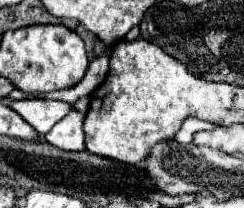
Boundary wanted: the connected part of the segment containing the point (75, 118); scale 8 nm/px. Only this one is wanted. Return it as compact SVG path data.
M80 111L68 113L52 131L46 135L46 141L64 151L82 151L84 149L84 133L82 133L84 115Z

